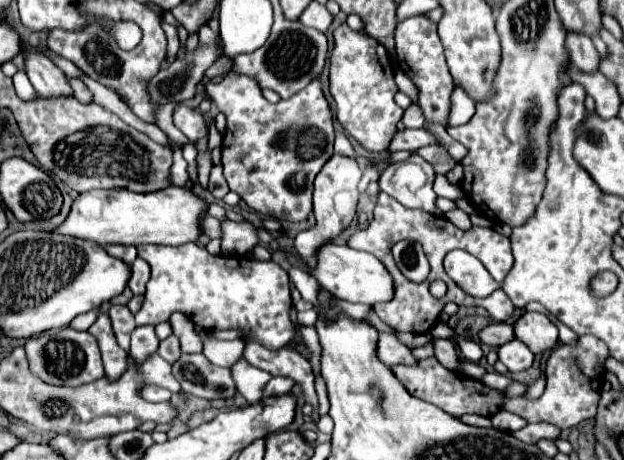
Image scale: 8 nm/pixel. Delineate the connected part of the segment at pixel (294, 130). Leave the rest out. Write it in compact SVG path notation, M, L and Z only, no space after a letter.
M228 72L220 82L206 84L206 96L226 114L226 134L222 140L222 166L232 192L236 192L252 210L272 216L280 222L302 222L312 214L312 184L324 162L332 156L334 126L332 110L324 98L320 78L314 78L304 90L288 100L270 104L264 100L260 86L248 78Z

